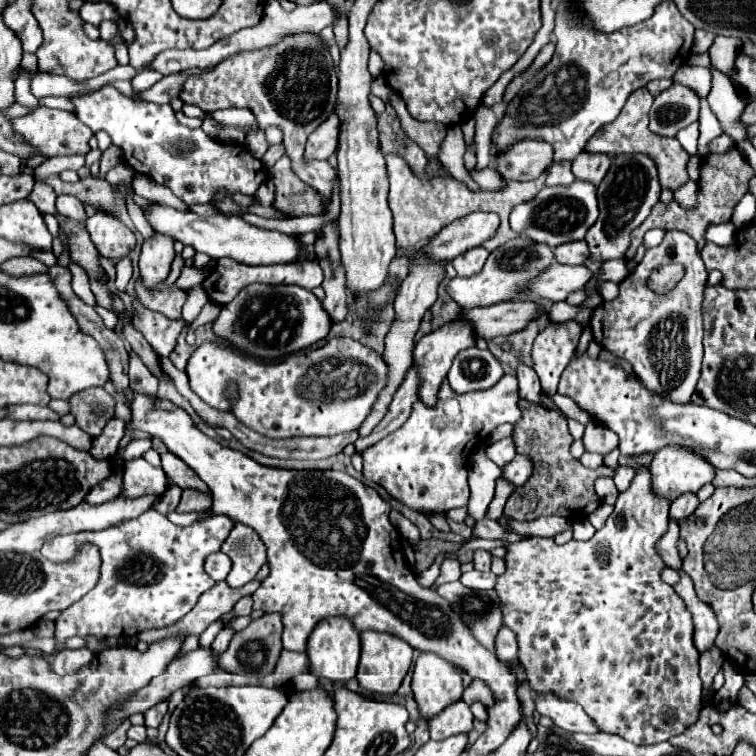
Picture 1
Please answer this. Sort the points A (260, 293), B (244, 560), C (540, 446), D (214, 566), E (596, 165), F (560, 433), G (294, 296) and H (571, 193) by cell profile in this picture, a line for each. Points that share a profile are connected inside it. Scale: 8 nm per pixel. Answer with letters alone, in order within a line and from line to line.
A G
B
C F
D
E
H

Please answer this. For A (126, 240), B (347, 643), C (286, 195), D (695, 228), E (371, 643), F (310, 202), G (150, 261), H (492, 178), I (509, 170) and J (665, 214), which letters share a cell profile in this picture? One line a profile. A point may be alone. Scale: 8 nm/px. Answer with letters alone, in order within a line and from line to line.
A
B
C F
D J
E
G
H
I

